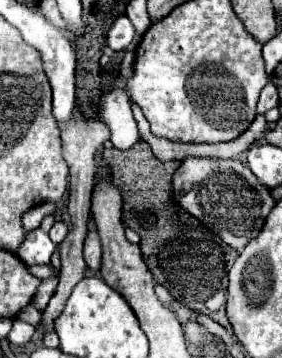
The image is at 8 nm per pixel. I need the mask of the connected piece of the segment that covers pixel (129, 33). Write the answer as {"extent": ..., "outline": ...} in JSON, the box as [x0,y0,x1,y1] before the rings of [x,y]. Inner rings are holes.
{"extent":[106,16,134,52],"outline":[[[120,16],[112,24],[112,28],[110,28],[110,34],[106,36],[106,44],[114,52],[118,52],[118,50],[124,50],[132,42],[132,38],[134,38],[134,26],[132,26],[132,22],[126,16]]]}

